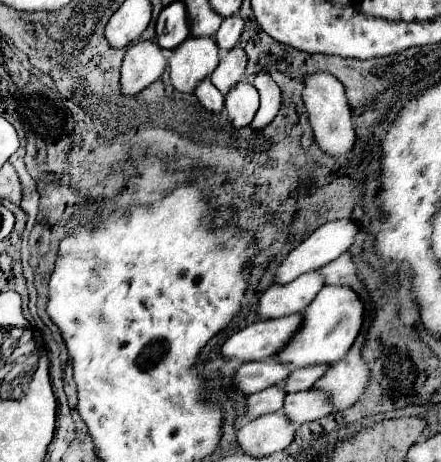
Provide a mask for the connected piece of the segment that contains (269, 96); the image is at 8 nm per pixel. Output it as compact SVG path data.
M262 71L254 77L254 87L260 93L260 107L258 107L256 117L250 123L250 127L262 129L276 117L276 113L280 109L280 89L268 71Z

